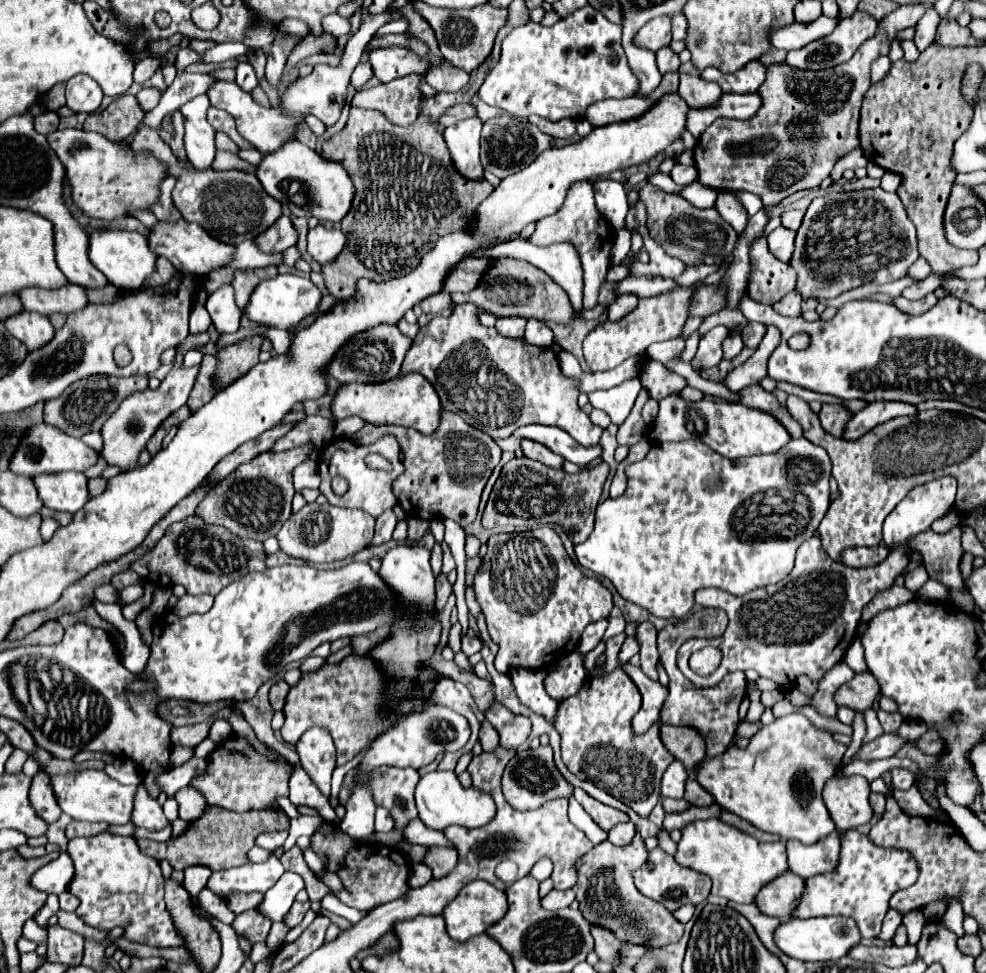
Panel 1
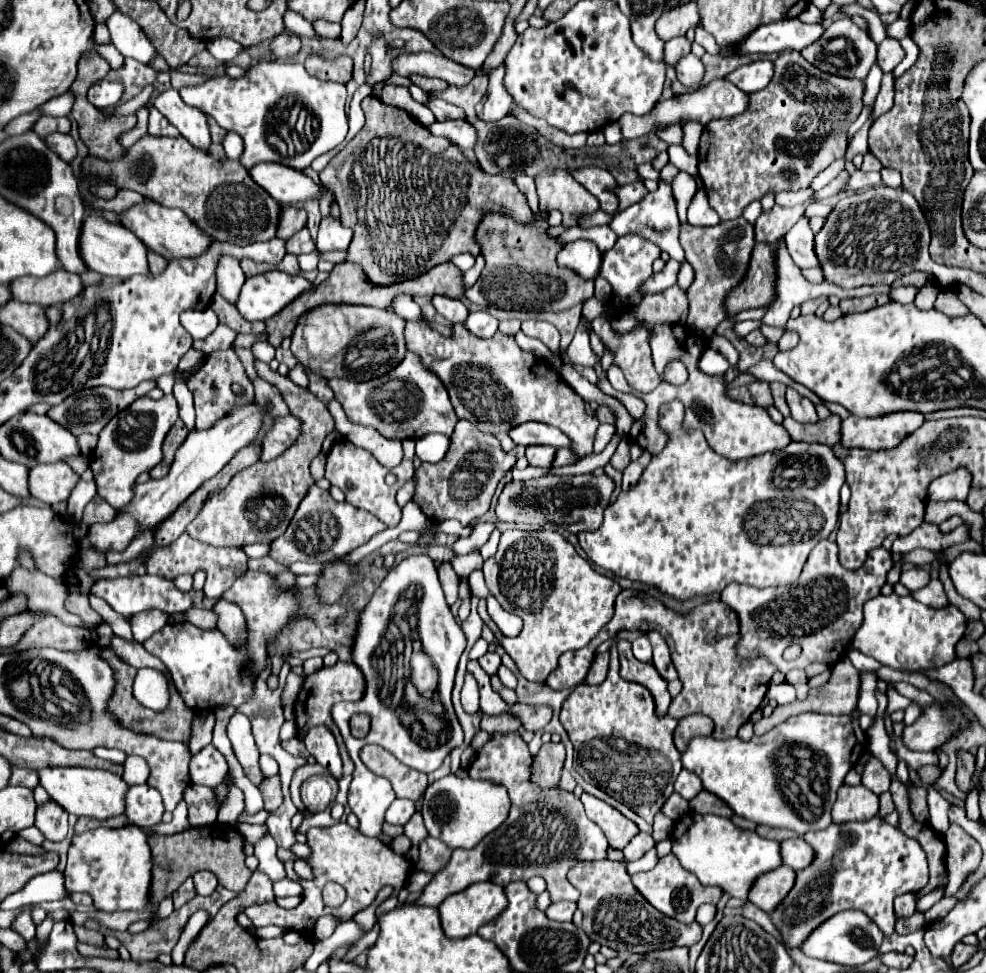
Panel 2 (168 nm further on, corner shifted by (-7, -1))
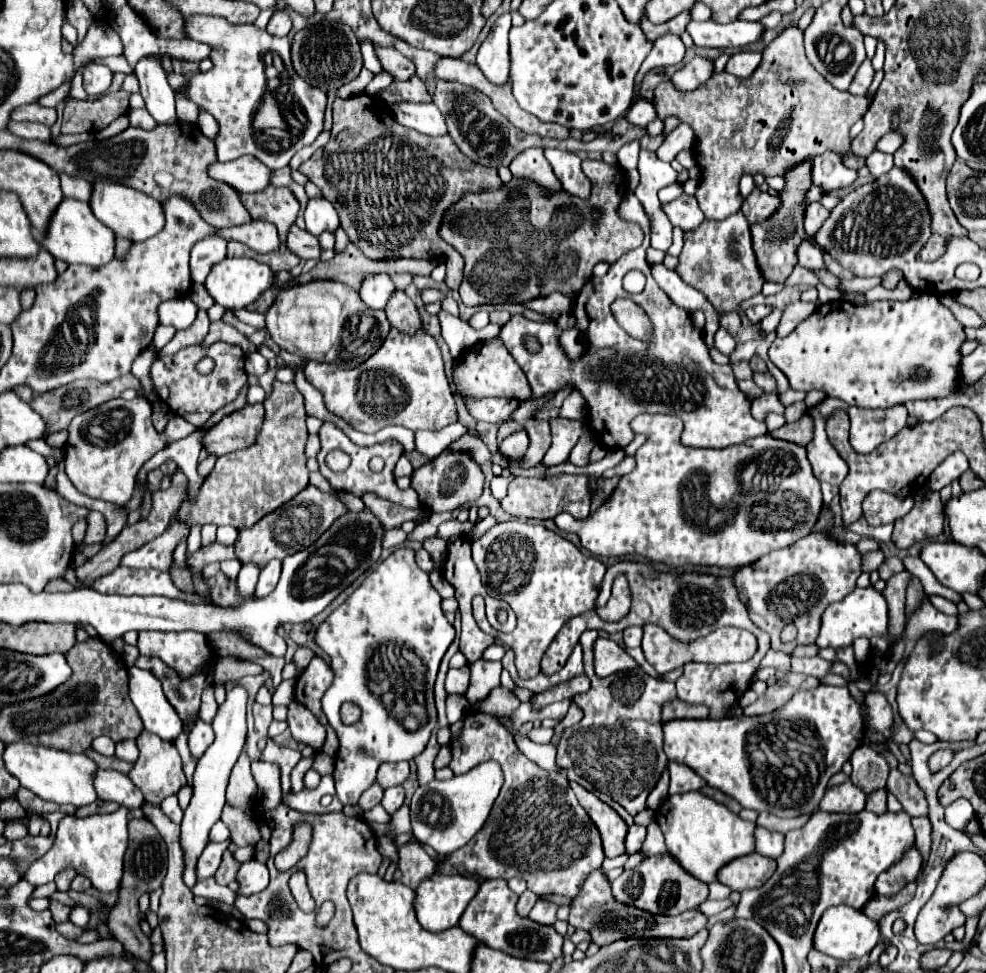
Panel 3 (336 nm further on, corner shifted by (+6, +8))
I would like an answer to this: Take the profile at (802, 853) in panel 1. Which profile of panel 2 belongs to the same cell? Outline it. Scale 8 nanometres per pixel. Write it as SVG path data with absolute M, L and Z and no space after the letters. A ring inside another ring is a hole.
M794 837L794 839L786 839L780 843L782 849L782 861L784 865L792 867L794 871L800 871L808 865L812 865L812 857L816 857L812 853L812 847L802 839L802 837Z

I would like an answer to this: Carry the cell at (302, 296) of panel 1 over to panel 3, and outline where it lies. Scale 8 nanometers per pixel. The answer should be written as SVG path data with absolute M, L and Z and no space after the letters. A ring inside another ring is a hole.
M225 258L211 268L205 288L217 304L245 308L273 286L273 276L269 266L253 258Z

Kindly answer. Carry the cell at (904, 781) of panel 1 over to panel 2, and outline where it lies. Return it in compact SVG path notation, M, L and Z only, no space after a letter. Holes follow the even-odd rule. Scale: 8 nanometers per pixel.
M920 767L920 769L916 769L916 773L918 773L922 785L930 787L940 777L942 771L940 771L940 767Z

